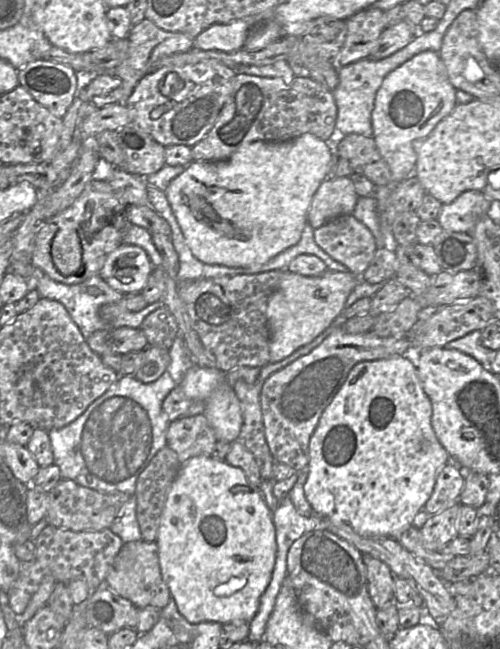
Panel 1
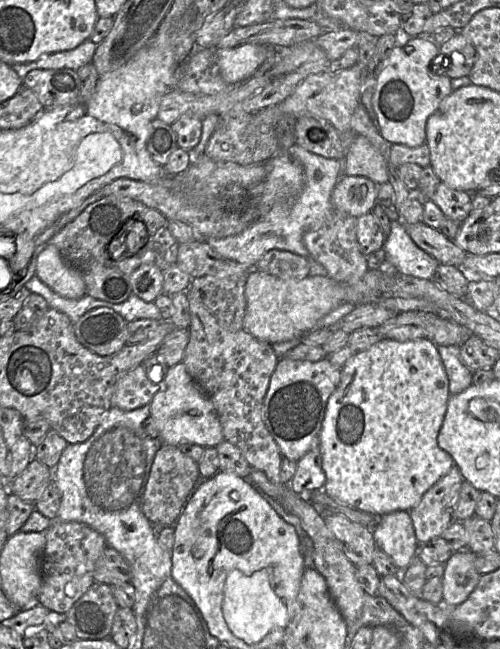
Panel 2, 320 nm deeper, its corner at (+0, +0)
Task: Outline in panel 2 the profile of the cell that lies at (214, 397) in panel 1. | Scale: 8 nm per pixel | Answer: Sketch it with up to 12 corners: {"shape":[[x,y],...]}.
{"shape":[[183,362],[149,404],[161,444],[216,447],[214,405]]}

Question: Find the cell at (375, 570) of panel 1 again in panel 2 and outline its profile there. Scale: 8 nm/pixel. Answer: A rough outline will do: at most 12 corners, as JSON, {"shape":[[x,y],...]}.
{"shape":[[342,515],[323,517],[356,567],[373,565],[372,529]]}

